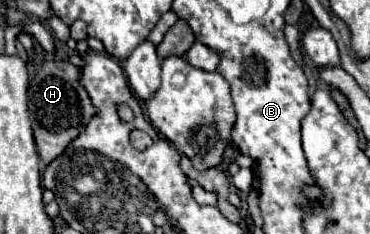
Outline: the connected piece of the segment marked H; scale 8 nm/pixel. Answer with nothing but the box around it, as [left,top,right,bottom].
[29,59,99,165]

